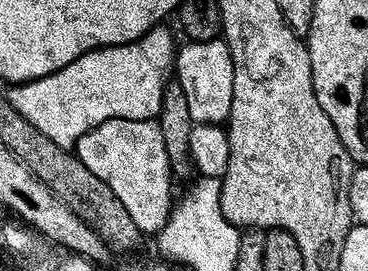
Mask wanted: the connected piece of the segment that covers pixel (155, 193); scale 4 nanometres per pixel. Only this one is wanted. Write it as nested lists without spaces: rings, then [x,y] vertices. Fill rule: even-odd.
[[[158,119],[107,120],[86,132],[73,151],[82,164],[89,166],[89,170],[93,170],[93,174],[117,194],[121,206],[129,210],[129,218],[137,222],[144,234],[158,234],[162,230],[173,207],[173,177]]]

